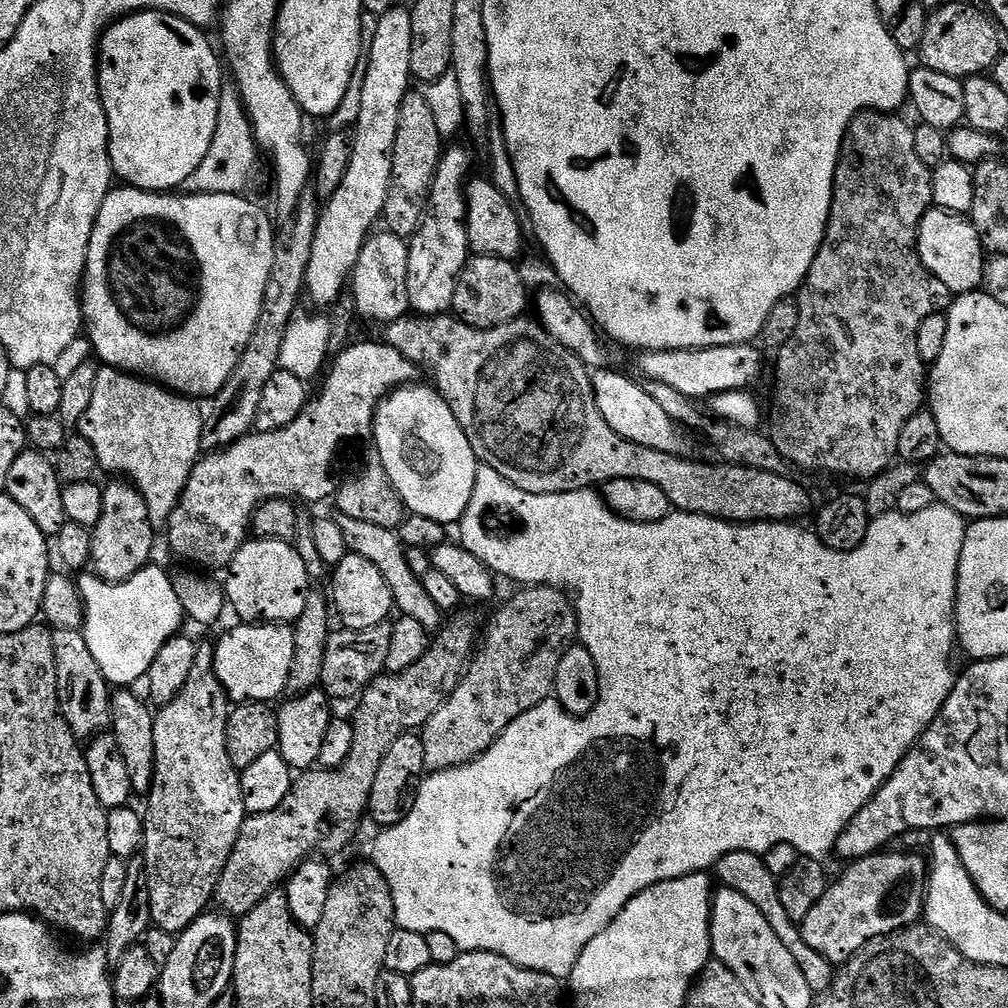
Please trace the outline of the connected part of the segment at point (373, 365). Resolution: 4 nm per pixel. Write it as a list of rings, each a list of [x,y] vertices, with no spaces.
[[[368,340],[365,344],[353,343],[345,348],[343,352],[331,361],[330,367],[327,369],[326,375],[323,377],[324,389],[320,393],[313,395],[309,399],[308,405],[302,410],[300,417],[290,426],[286,426],[282,430],[274,430],[273,432],[258,432],[253,431],[251,434],[244,436],[238,442],[229,444],[223,450],[217,450],[211,454],[205,455],[197,460],[196,465],[192,468],[190,478],[186,482],[186,486],[182,490],[182,498],[178,502],[178,506],[174,506],[174,514],[170,514],[166,525],[168,531],[168,544],[172,547],[172,552],[180,560],[189,560],[189,565],[195,566],[200,570],[212,570],[208,568],[227,569],[232,563],[234,554],[238,554],[238,550],[244,544],[245,540],[249,539],[250,529],[252,527],[252,516],[256,513],[256,508],[260,503],[266,500],[279,500],[281,498],[295,498],[297,501],[303,502],[309,506],[317,506],[324,499],[335,497],[338,487],[337,481],[332,481],[332,463],[336,460],[336,451],[340,448],[340,443],[343,440],[356,440],[359,436],[372,436],[372,425],[376,423],[376,407],[380,405],[381,400],[388,395],[390,390],[395,390],[401,386],[408,386],[413,383],[412,380],[418,373],[418,366],[414,362],[410,362],[410,358],[406,358],[402,354],[398,354],[398,350],[394,350],[389,344]]]

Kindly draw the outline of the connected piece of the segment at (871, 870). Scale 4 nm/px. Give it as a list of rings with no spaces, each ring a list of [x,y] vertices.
[[[881,850],[875,852],[873,856],[867,856],[861,860],[851,861],[847,865],[848,868],[840,876],[840,881],[829,883],[828,888],[822,894],[822,898],[818,898],[818,906],[814,906],[814,910],[810,910],[810,914],[806,914],[806,918],[798,926],[802,938],[806,942],[806,946],[810,946],[810,950],[814,950],[818,954],[822,954],[822,958],[826,958],[828,963],[833,966],[843,966],[848,963],[852,957],[858,955],[866,944],[873,943],[880,936],[889,936],[892,932],[901,932],[904,928],[911,928],[923,917],[924,914],[924,893],[926,891],[926,860],[919,856],[916,852],[892,852],[893,850]]]

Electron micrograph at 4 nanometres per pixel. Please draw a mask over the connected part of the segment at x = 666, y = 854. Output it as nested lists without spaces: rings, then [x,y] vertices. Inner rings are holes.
[[[480,466],[480,467],[477,467],[477,469],[476,469],[476,485],[475,485],[475,486],[474,486],[474,494],[473,494],[473,495],[472,495],[472,497],[471,497],[471,498],[470,498],[470,506],[469,506],[469,507],[468,507],[468,509],[467,509],[467,510],[466,510],[466,514],[465,514],[465,515],[464,515],[464,516],[463,516],[463,517],[462,517],[462,519],[460,519],[460,520],[459,520],[459,521],[458,521],[458,529],[459,529],[459,528],[460,528],[460,536],[458,536],[458,540],[459,540],[459,543],[461,543],[461,544],[463,544],[463,545],[464,545],[464,548],[465,548],[465,549],[466,549],[466,550],[470,550],[470,554],[474,554],[474,558],[478,558],[478,559],[479,559],[479,560],[480,560],[480,561],[481,561],[481,562],[483,562],[483,564],[485,564],[485,566],[487,566],[487,567],[488,567],[488,569],[489,569],[489,571],[490,571],[490,572],[491,572],[491,573],[493,573],[493,574],[495,574],[495,575],[505,575],[505,576],[507,576],[507,578],[512,578],[512,579],[513,579],[513,580],[514,580],[514,582],[515,582],[515,583],[516,583],[516,584],[518,584],[518,585],[519,585],[519,586],[529,586],[529,585],[548,585],[548,586],[549,586],[549,587],[551,587],[551,588],[557,588],[557,589],[564,589],[564,590],[567,590],[567,591],[568,591],[568,592],[569,592],[569,593],[570,593],[570,596],[571,596],[571,599],[572,599],[572,600],[573,600],[573,601],[574,601],[574,611],[575,611],[575,615],[576,615],[576,620],[577,620],[577,630],[578,630],[578,640],[579,640],[579,643],[581,643],[581,644],[583,644],[583,645],[584,645],[584,648],[585,648],[585,649],[586,649],[586,650],[588,650],[588,651],[589,651],[589,652],[590,652],[590,658],[594,658],[594,666],[596,666],[596,667],[597,667],[597,668],[598,668],[598,682],[599,682],[599,683],[600,683],[600,689],[599,689],[599,690],[598,690],[598,702],[597,702],[597,703],[596,703],[596,705],[595,705],[595,706],[594,706],[594,710],[590,710],[590,714],[586,714],[586,715],[585,715],[585,716],[581,716],[581,717],[578,717],[578,716],[571,716],[571,714],[569,714],[569,713],[568,713],[568,711],[567,711],[567,710],[565,710],[565,709],[564,709],[564,708],[563,708],[563,707],[562,707],[562,705],[560,705],[560,704],[559,704],[559,702],[558,702],[558,701],[556,701],[556,700],[555,700],[555,698],[549,698],[549,699],[547,699],[547,700],[544,700],[544,701],[543,701],[543,702],[541,702],[541,704],[540,704],[540,705],[536,705],[536,706],[534,706],[534,708],[533,708],[533,709],[530,709],[530,710],[526,710],[526,712],[525,712],[525,713],[524,713],[524,714],[522,714],[522,715],[521,715],[521,716],[520,716],[520,717],[518,717],[518,718],[517,718],[517,720],[514,720],[514,721],[512,721],[512,722],[510,722],[510,724],[509,724],[509,725],[508,725],[508,726],[506,726],[506,728],[505,728],[505,730],[504,730],[504,732],[503,732],[503,733],[501,733],[501,735],[500,735],[500,736],[499,736],[499,737],[498,737],[498,739],[497,739],[497,740],[496,740],[496,741],[495,741],[495,742],[493,742],[493,744],[492,744],[492,745],[491,745],[491,746],[490,746],[490,748],[489,748],[489,749],[488,749],[488,750],[486,750],[486,751],[485,751],[485,752],[484,752],[484,753],[483,753],[483,754],[481,754],[481,755],[480,755],[480,756],[479,756],[479,757],[477,757],[477,759],[476,759],[476,760],[472,760],[472,761],[470,761],[470,762],[469,762],[469,763],[468,763],[468,764],[464,764],[464,765],[458,765],[458,767],[456,767],[456,768],[452,768],[452,769],[442,769],[442,770],[440,770],[440,771],[433,771],[433,772],[432,772],[432,773],[431,773],[431,774],[428,774],[428,775],[425,775],[425,777],[424,777],[424,779],[423,779],[423,780],[421,780],[421,781],[420,781],[420,789],[418,789],[418,791],[416,791],[416,801],[415,801],[415,802],[414,802],[414,806],[413,806],[413,807],[412,807],[412,809],[410,809],[410,811],[408,811],[408,813],[407,813],[407,814],[406,814],[406,818],[402,818],[402,822],[398,822],[398,823],[397,823],[397,824],[396,824],[396,825],[394,825],[394,827],[393,827],[393,828],[386,828],[386,829],[383,829],[383,831],[381,831],[381,832],[380,832],[380,833],[379,833],[379,834],[380,834],[380,835],[381,835],[381,836],[380,836],[380,837],[378,837],[378,838],[377,838],[377,840],[376,840],[376,841],[374,841],[374,842],[373,842],[373,844],[372,844],[372,856],[370,856],[370,863],[372,863],[372,864],[373,864],[373,866],[374,866],[374,867],[375,867],[375,868],[376,868],[376,869],[378,869],[378,871],[380,871],[380,873],[381,873],[381,874],[382,874],[382,878],[386,878],[386,882],[387,882],[387,883],[388,883],[388,885],[389,885],[389,886],[390,886],[390,894],[391,894],[391,895],[392,895],[392,897],[393,897],[393,898],[394,898],[394,914],[395,914],[395,915],[396,915],[396,926],[397,926],[397,928],[401,928],[401,929],[402,929],[402,930],[414,930],[414,931],[415,931],[415,932],[422,932],[422,933],[425,933],[425,934],[427,934],[427,933],[429,933],[429,932],[441,932],[441,933],[442,933],[442,934],[450,934],[450,938],[454,938],[454,942],[455,942],[455,943],[456,943],[456,944],[457,944],[457,946],[459,946],[459,947],[460,947],[460,948],[461,948],[461,950],[463,950],[463,951],[466,951],[466,952],[493,952],[493,953],[494,953],[494,954],[498,954],[498,955],[499,955],[499,956],[501,956],[501,957],[502,957],[502,958],[510,958],[510,962],[514,962],[514,963],[515,963],[515,964],[517,964],[517,965],[518,965],[518,966],[522,966],[522,967],[523,967],[523,968],[529,968],[529,969],[530,969],[530,970],[538,970],[538,971],[539,971],[539,972],[541,972],[541,973],[542,973],[542,974],[550,974],[550,975],[551,975],[551,976],[559,976],[559,977],[561,977],[561,978],[568,978],[568,977],[571,977],[571,974],[572,974],[572,971],[573,971],[573,970],[574,970],[574,966],[575,966],[575,965],[576,965],[576,963],[577,963],[577,962],[578,962],[578,958],[579,958],[579,957],[580,957],[580,955],[581,955],[581,954],[582,954],[582,950],[586,950],[586,946],[590,946],[590,942],[591,942],[591,941],[592,941],[592,940],[593,940],[593,939],[594,939],[594,938],[598,938],[598,934],[602,934],[602,930],[606,930],[606,926],[610,926],[610,922],[614,922],[614,918],[618,918],[618,914],[619,914],[619,913],[620,913],[620,911],[622,911],[622,909],[623,909],[623,908],[624,908],[624,907],[626,907],[626,905],[628,905],[628,904],[629,904],[629,903],[630,903],[630,901],[631,901],[631,900],[632,900],[632,899],[633,899],[633,898],[634,898],[634,897],[635,897],[635,896],[636,896],[636,895],[638,895],[638,893],[639,893],[639,892],[641,892],[641,891],[642,891],[642,890],[646,890],[646,889],[647,889],[647,888],[649,888],[649,887],[650,887],[650,886],[654,886],[654,885],[655,885],[655,884],[657,884],[657,883],[658,883],[658,882],[666,882],[666,881],[667,881],[667,880],[673,880],[673,879],[674,879],[674,878],[682,878],[682,877],[683,877],[683,876],[693,876],[693,875],[694,875],[694,873],[696,873],[696,872],[708,872],[708,871],[709,871],[709,870],[712,870],[712,869],[715,869],[715,867],[716,867],[716,864],[717,864],[717,863],[718,863],[718,862],[719,862],[719,861],[720,861],[720,860],[721,860],[721,858],[723,858],[723,857],[724,857],[724,856],[725,856],[725,855],[726,855],[726,854],[730,854],[730,853],[731,853],[731,852],[759,852],[759,853],[761,853],[761,854],[763,854],[763,853],[766,853],[766,852],[768,852],[768,851],[769,851],[769,850],[770,850],[770,846],[778,846],[778,845],[779,845],[779,844],[789,844],[789,845],[790,845],[790,846],[794,846],[794,850],[795,850],[795,851],[796,851],[796,852],[798,852],[798,853],[800,853],[800,855],[801,855],[801,857],[804,857],[804,858],[807,858],[807,859],[809,859],[809,860],[819,860],[819,861],[823,861],[823,860],[824,860],[824,859],[825,859],[825,857],[824,857],[824,856],[828,856],[828,855],[829,855],[829,856],[830,856],[830,857],[831,857],[831,856],[832,856],[832,855],[833,855],[833,853],[835,853],[835,851],[836,851],[836,843],[837,843],[837,842],[838,842],[838,838],[839,838],[839,837],[840,837],[840,836],[841,836],[841,835],[842,835],[842,833],[844,833],[844,828],[845,828],[845,826],[847,826],[847,825],[848,825],[848,824],[849,824],[849,822],[850,822],[850,821],[852,821],[852,819],[853,819],[853,818],[854,818],[854,814],[858,814],[858,810],[862,810],[862,806],[863,806],[863,805],[864,805],[864,804],[868,804],[868,803],[869,803],[869,802],[870,802],[870,798],[871,798],[871,797],[872,797],[872,795],[873,795],[873,794],[875,794],[875,792],[877,792],[877,790],[879,790],[879,788],[881,788],[881,787],[882,787],[882,786],[883,786],[883,784],[885,784],[885,783],[886,783],[886,781],[887,781],[887,780],[888,780],[888,779],[889,779],[889,778],[890,778],[890,774],[894,774],[894,770],[895,770],[895,769],[896,769],[896,768],[897,768],[897,767],[898,767],[898,765],[899,765],[899,764],[900,764],[900,763],[901,763],[901,762],[902,762],[902,758],[906,758],[906,754],[907,754],[907,753],[908,753],[908,751],[910,751],[910,749],[912,749],[912,747],[913,747],[913,746],[915,746],[915,745],[916,745],[916,743],[918,743],[918,741],[920,741],[920,735],[921,735],[921,734],[923,734],[923,733],[924,733],[924,732],[925,732],[925,730],[926,730],[926,729],[927,729],[927,728],[928,728],[928,727],[929,727],[929,726],[931,726],[931,724],[932,724],[932,723],[933,723],[933,722],[934,722],[934,718],[935,718],[935,717],[936,717],[936,715],[937,715],[937,714],[939,714],[939,712],[940,712],[940,711],[941,711],[941,710],[942,710],[942,706],[943,706],[943,705],[944,705],[944,703],[945,703],[945,702],[946,702],[946,698],[947,698],[947,697],[948,697],[948,695],[949,695],[949,694],[951,694],[951,692],[952,692],[952,688],[953,688],[953,687],[954,687],[954,686],[955,686],[955,684],[956,684],[956,682],[957,682],[957,679],[958,679],[958,676],[957,676],[957,673],[956,673],[956,672],[955,672],[955,671],[954,671],[954,672],[953,672],[953,673],[952,673],[952,647],[953,647],[953,648],[954,648],[954,649],[955,649],[955,648],[956,648],[956,647],[957,647],[957,644],[958,644],[958,641],[957,641],[957,638],[956,638],[956,621],[955,621],[955,619],[954,619],[954,617],[955,617],[955,614],[956,614],[956,575],[957,575],[957,574],[958,574],[958,562],[959,562],[959,561],[960,561],[960,555],[961,555],[961,554],[962,554],[962,546],[963,546],[963,545],[964,545],[964,533],[965,533],[965,531],[966,531],[966,520],[965,520],[965,517],[962,517],[962,516],[959,516],[959,514],[957,514],[957,513],[956,513],[956,512],[955,512],[955,511],[954,511],[954,510],[950,510],[950,509],[949,509],[949,508],[947,508],[947,506],[946,506],[946,505],[945,505],[945,504],[938,504],[938,503],[934,503],[934,504],[932,504],[932,505],[931,505],[931,506],[929,506],[929,507],[928,507],[928,508],[927,508],[927,509],[926,509],[926,510],[918,510],[918,514],[906,514],[906,515],[905,515],[905,516],[904,516],[904,515],[902,515],[902,514],[901,514],[901,512],[897,512],[897,511],[895,511],[895,510],[893,510],[893,511],[890,511],[890,512],[887,512],[887,513],[886,513],[886,514],[885,514],[885,515],[884,515],[884,516],[878,516],[878,517],[875,517],[875,519],[873,519],[873,520],[872,520],[872,521],[871,521],[871,523],[869,523],[869,525],[868,525],[868,533],[867,533],[867,534],[866,534],[866,538],[865,538],[865,539],[864,539],[864,541],[863,541],[863,542],[862,542],[862,546],[858,546],[858,547],[857,547],[857,548],[855,548],[855,549],[854,549],[854,550],[850,550],[850,551],[849,551],[849,552],[835,552],[835,551],[834,551],[834,550],[830,550],[830,549],[829,549],[829,548],[828,548],[828,547],[826,547],[826,545],[824,545],[824,543],[822,543],[822,541],[821,541],[821,540],[819,540],[819,539],[818,539],[818,538],[817,538],[817,537],[816,537],[816,533],[815,533],[815,531],[812,531],[812,530],[809,530],[809,529],[808,529],[808,532],[807,532],[807,530],[806,530],[806,529],[804,529],[804,528],[799,528],[799,527],[800,527],[800,526],[801,526],[801,525],[800,525],[800,524],[799,524],[799,523],[796,523],[796,522],[773,522],[773,523],[770,523],[770,524],[728,524],[728,523],[726,523],[726,522],[725,522],[725,521],[724,521],[724,520],[715,520],[715,519],[714,519],[714,518],[710,518],[710,517],[709,517],[709,516],[689,516],[689,515],[688,515],[688,513],[686,513],[686,512],[677,512],[677,511],[673,511],[673,512],[672,512],[672,513],[671,513],[671,516],[670,516],[670,519],[668,519],[668,518],[667,518],[667,519],[664,519],[664,520],[663,520],[663,521],[662,521],[662,522],[658,522],[658,523],[657,523],[657,524],[634,524],[634,523],[632,523],[632,521],[631,521],[631,520],[622,520],[622,519],[620,519],[620,517],[619,517],[619,516],[617,516],[617,515],[616,515],[616,513],[615,513],[615,512],[612,512],[612,511],[611,511],[611,510],[610,510],[610,509],[609,509],[609,508],[608,508],[608,506],[607,506],[607,504],[605,504],[605,502],[604,502],[604,500],[603,500],[603,497],[602,497],[602,496],[601,496],[601,495],[600,495],[600,494],[599,494],[599,493],[598,493],[598,492],[597,492],[597,491],[594,491],[594,490],[585,490],[585,491],[582,491],[582,492],[563,492],[563,493],[562,493],[562,494],[530,494],[530,493],[529,493],[529,492],[527,492],[527,491],[526,491],[526,490],[518,490],[518,486],[514,486],[514,485],[513,485],[513,484],[511,484],[511,483],[510,483],[510,482],[506,482],[506,478],[502,478],[502,474],[498,474],[498,473],[497,473],[497,472],[495,472],[495,471],[494,471],[494,469],[493,469],[493,468],[486,468],[486,467],[483,467],[483,466]]]

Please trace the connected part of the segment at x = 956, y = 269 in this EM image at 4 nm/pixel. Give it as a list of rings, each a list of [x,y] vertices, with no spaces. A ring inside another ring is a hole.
[[[931,207],[920,223],[920,233],[916,239],[916,248],[920,252],[920,261],[924,268],[942,282],[953,294],[977,291],[984,283],[986,253],[978,238],[978,230],[967,215],[947,212]]]

